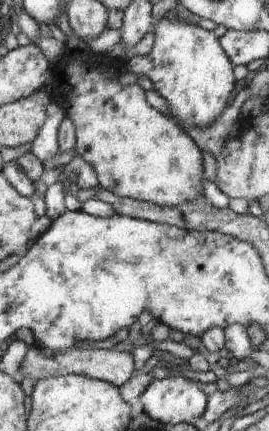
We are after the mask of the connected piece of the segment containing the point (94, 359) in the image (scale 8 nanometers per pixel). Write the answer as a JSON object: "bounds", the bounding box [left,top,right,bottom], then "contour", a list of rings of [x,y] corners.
{"bounds":[18,345,136,388],"contour":[[[35,345],[29,346],[26,358],[20,364],[20,371],[18,375],[24,379],[30,378],[32,382],[36,383],[42,378],[48,376],[62,376],[62,374],[80,374],[87,378],[102,380],[119,388],[125,382],[128,382],[136,370],[136,362],[134,356],[130,352],[104,349],[94,350],[86,348],[86,350],[74,349],[68,352],[60,352],[60,354],[52,354],[52,352],[44,352]]]}

